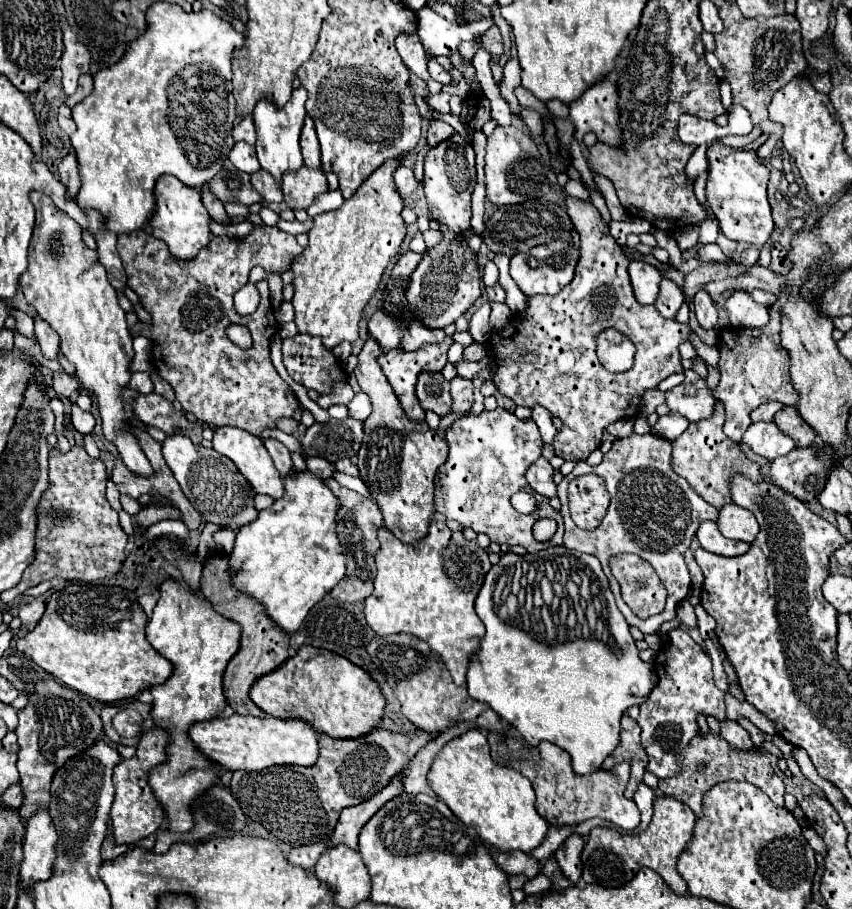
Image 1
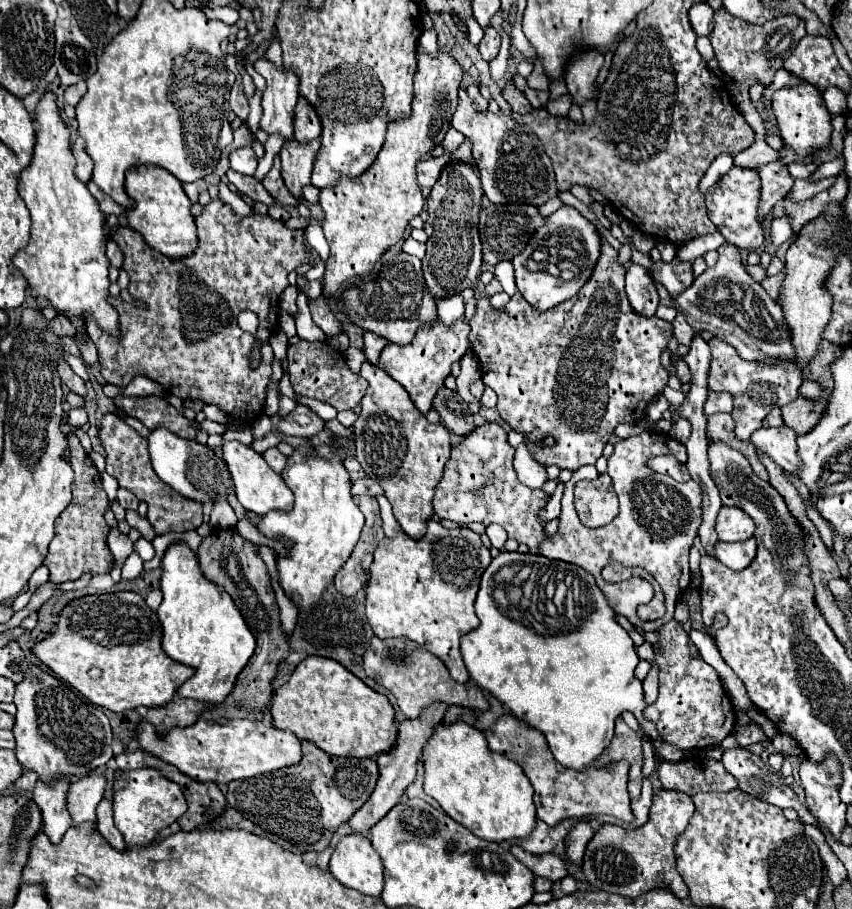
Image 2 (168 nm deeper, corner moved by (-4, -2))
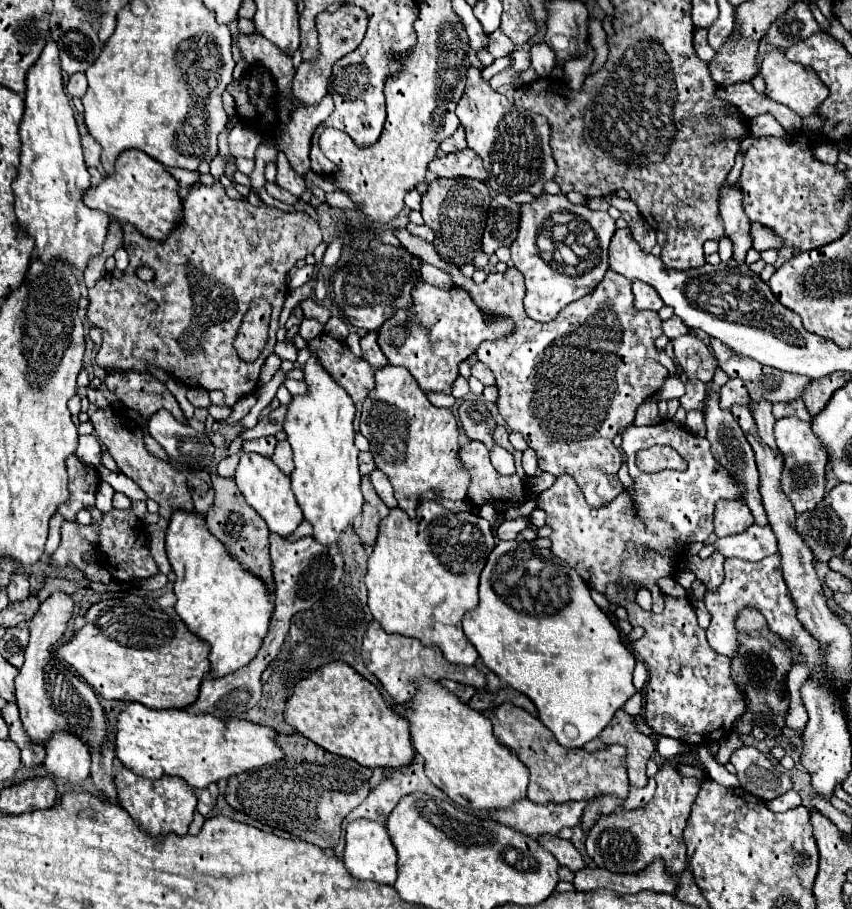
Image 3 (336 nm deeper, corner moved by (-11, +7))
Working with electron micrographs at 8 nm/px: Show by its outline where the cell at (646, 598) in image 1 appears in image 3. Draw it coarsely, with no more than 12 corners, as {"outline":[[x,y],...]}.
{"outline":[[636,583],[606,598],[644,627],[644,719],[688,745],[726,737],[746,711],[728,657],[688,599],[660,615]]}

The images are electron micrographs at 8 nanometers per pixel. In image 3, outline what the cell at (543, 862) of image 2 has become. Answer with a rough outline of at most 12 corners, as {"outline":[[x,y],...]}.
{"outline":[[538,837],[562,867],[584,869],[584,859],[570,841]]}

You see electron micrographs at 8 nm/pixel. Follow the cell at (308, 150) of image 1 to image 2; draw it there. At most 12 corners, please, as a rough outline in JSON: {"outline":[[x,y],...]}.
{"outline":[[299,96],[293,136],[309,142],[321,134],[321,120],[313,106]]}

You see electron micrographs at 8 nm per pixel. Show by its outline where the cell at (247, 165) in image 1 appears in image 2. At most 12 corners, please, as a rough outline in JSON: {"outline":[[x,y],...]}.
{"outline":[[249,146],[229,154],[237,172],[253,176],[257,156]]}

